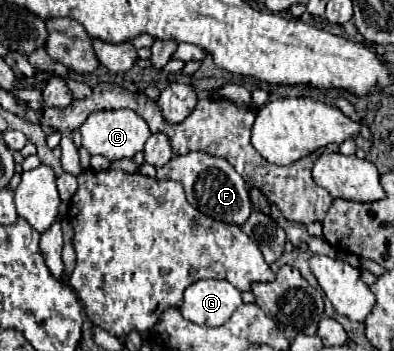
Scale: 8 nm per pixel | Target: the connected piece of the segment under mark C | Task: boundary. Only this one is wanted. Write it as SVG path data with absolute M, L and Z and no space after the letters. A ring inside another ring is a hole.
M99 110L93 112L83 124L81 124L81 136L83 136L83 148L93 156L101 154L105 158L119 160L119 158L133 158L137 152L143 150L147 138L151 136L147 122L135 114L133 110Z

